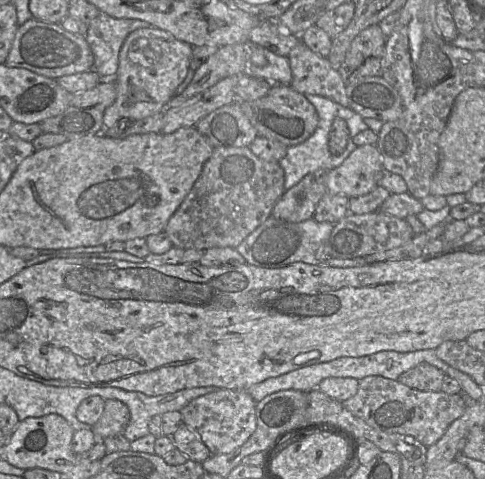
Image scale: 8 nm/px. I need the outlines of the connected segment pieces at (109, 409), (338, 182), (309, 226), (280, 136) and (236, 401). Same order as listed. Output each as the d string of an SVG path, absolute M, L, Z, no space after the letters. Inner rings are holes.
M105 400L104 412L91 428L99 441L123 434L130 420L129 408L121 401Z
M376 145L357 146L341 165L327 172L327 193L345 195L348 198L368 194L378 185L378 175L382 170L382 155Z
M270 215L235 249L248 264L266 268L279 268L294 262L319 265L327 261L327 264L341 268L369 264L370 262L367 262L364 257L352 259L330 258L329 238L334 225L331 222L316 221L313 217L299 223L290 223Z
M273 84L270 91L255 101L236 101L259 136L279 141L287 147L307 140L316 130L319 116L315 107L290 85Z
M216 389L189 402L180 413L182 422L207 446L212 455L241 447L256 430L256 402L247 390Z

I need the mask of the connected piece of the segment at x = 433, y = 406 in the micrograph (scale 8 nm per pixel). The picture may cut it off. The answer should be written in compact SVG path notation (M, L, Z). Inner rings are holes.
M367 376L359 380L357 393L341 403L344 408L372 428L385 433L412 436L426 447L436 443L451 423L462 416L467 407L460 394L420 391L398 380L382 376Z

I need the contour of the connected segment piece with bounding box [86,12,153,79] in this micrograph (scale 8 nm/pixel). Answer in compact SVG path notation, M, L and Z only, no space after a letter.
M100 12L87 25L86 41L94 56L93 69L102 79L112 79L118 69L118 56L126 37L136 29L153 27L130 18L114 18Z

